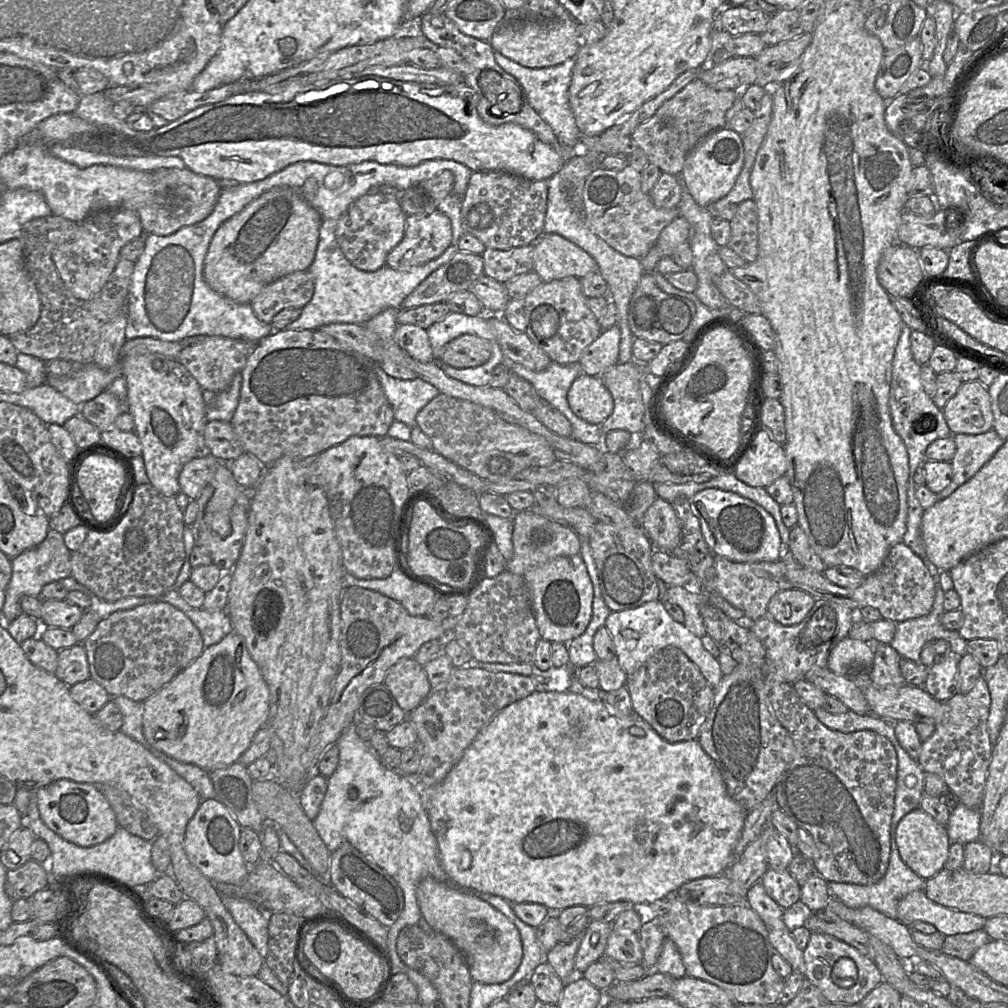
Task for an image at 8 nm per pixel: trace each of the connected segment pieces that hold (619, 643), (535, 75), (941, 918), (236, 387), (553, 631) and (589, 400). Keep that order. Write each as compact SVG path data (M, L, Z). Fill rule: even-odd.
M660 599L647 602L634 609L611 612L606 619L605 627L612 637L619 665L626 675L633 674L662 649L677 647L697 666L713 689L719 685L724 676L718 659L704 648L701 638L688 630L684 623L675 621Z
M493 51L493 56L496 63L505 72L512 75L517 80L520 87L526 93L529 104L542 120L551 127L559 143L562 146L580 150L580 131L576 125L569 103L569 86L576 62L576 55L568 58L560 64L543 68L529 68L522 66L497 51Z
M924 890L902 898L897 906L897 919L906 926L915 921L930 923L945 936L982 930L986 918L939 905L929 899Z
M234 375L232 382L224 391L215 393L211 390L202 390L203 401L206 405L207 421L220 420L230 422L239 403L242 375ZM216 397L217 400L214 400ZM212 401L216 404L212 405Z
M560 556L527 570L523 578L542 639L566 644L580 636L592 616L593 585L581 556Z
M584 373L573 382L567 400L573 413L590 424L602 425L614 408L613 397L601 377Z

